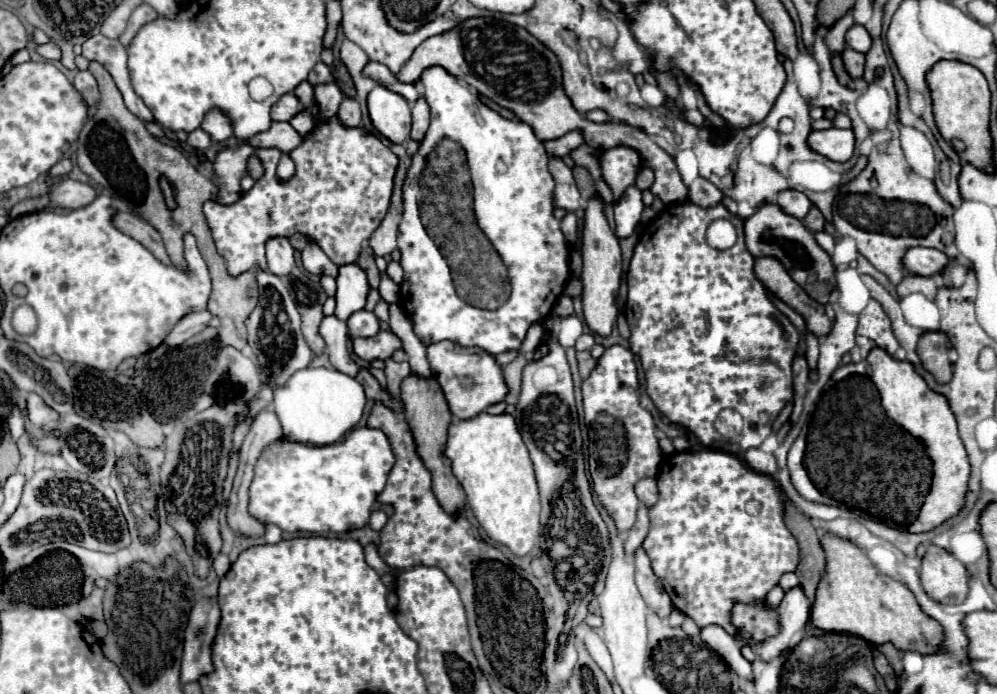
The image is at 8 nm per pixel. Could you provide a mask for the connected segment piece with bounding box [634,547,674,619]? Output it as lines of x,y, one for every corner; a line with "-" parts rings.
642,547
636,549
636,585
640,595
644,597
646,605
658,615
658,617
668,617
672,611
672,601
668,597
668,593
664,591
660,579
654,575
652,567
650,567
650,559
646,555
646,551

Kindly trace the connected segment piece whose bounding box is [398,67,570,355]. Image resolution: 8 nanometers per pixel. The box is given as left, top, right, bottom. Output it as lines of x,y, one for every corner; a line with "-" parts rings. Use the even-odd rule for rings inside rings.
442,67
426,69
422,73
422,83
426,87
424,97
430,105
432,123
426,137
420,141
418,153
412,157
412,165
408,169
406,187
404,187
404,217
398,227
398,247
402,253
400,265
404,269
404,281
400,285
400,305
410,315
414,323
414,331
424,345
448,339
464,347
480,347
490,355
520,349
520,343
524,341
528,327
532,323
540,323
546,317
550,317
550,309
562,297
564,285
570,277
568,241
560,231
560,221
554,217
554,179
548,171
548,153
542,141
534,135
530,125
522,121
504,119
502,115
492,111
488,105
484,105
476,93
460,85
458,79
446,73
-
442,137
456,139
468,155
468,167
472,171
472,185
474,185
476,221
480,223
480,229
484,231
484,235
492,239
492,245
496,247
496,251
500,251
500,257
504,259
504,265
508,267
508,275
512,279
512,295
508,299
510,305
504,305
496,311
480,311
478,307
468,307
456,295
456,291
452,291
452,275
448,271
448,263
444,263
444,255
436,251
436,243
428,239
428,231
424,231
424,225
420,223
420,211
418,211
420,167
424,167
424,157
428,155
428,151
432,151
432,147

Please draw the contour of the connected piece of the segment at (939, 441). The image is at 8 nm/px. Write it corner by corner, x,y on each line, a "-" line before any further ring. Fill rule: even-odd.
872,349
870,355
860,361
860,363
848,363
838,367
832,373
832,379
828,379
828,387
824,387
820,399
816,401
814,409
810,411
808,423
804,425
802,433
798,435
798,439
794,441
790,453
788,453
788,469
790,469
790,477
792,483
796,487
796,491
808,499
808,501
816,501
816,503
826,503
826,505
836,505
836,507
846,507
854,513
860,513
864,517
870,517
874,521
886,523
888,527
896,527
902,531
910,531
910,533
924,533
924,531
932,531
934,527
942,525
944,521
948,521
950,517
958,515
964,505
966,505
966,493
968,493
968,479
970,479
970,463
968,463
968,453
964,449
964,443
958,435
958,427
956,427
956,417
948,405
948,399
942,393
936,393
928,387
928,383
914,371
912,363
908,361
898,361
892,355
888,355
884,349

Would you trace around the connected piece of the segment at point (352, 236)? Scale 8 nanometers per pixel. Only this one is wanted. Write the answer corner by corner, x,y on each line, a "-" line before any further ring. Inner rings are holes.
312,105
312,115
316,117
316,127
310,131
310,135
304,137
304,143
290,151
290,159
296,165
296,173
288,181
282,181
276,175
276,167
282,153
278,149
258,149
258,157
262,159
262,163
266,161
266,175
258,179
256,185
246,191
234,205
222,205
212,201
204,205
208,227
212,229
218,253
228,263
230,275
244,273
252,267
264,269
264,245
270,235
290,237
292,233
304,233
310,241
314,239
336,265
354,263
360,255
362,243
376,231
378,221
384,219
384,215
388,213
398,157
378,137
364,135
362,129
346,129
338,123
336,117
332,117
330,121
320,121
316,105

